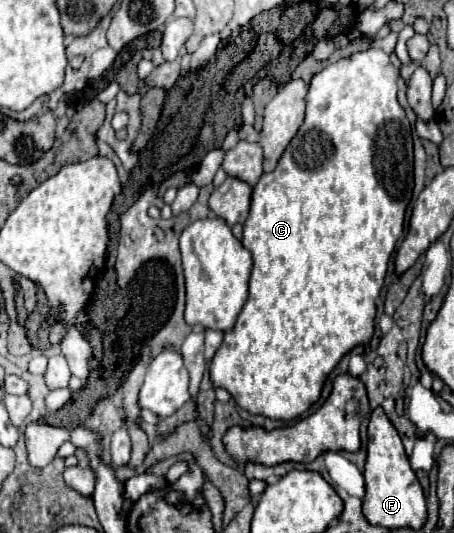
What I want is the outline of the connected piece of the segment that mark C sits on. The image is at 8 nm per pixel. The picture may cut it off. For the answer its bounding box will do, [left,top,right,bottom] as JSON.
[210,48,414,420]

